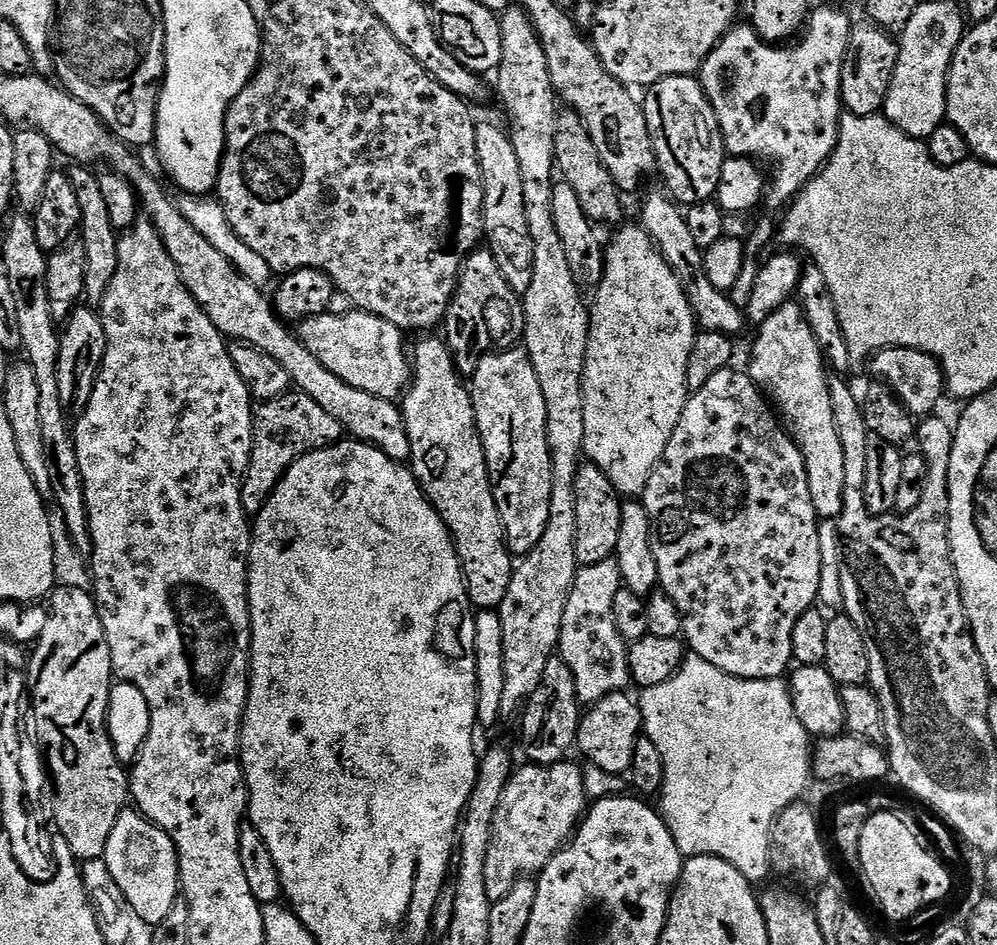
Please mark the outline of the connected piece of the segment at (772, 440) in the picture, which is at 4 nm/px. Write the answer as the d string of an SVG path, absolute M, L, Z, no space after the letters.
M732 366L723 368L721 372L714 374L714 378L710 378L710 382L706 382L706 386L702 386L702 390L689 395L686 406L682 410L682 418L678 422L678 426L662 454L662 458L656 463L656 468L648 476L648 485L644 491L642 503L652 519L652 549L654 550L654 562L658 562L659 587L666 594L670 594L670 598L678 605L678 614L682 614L682 626L684 627L682 636L686 641L687 647L690 649L691 655L706 658L706 662L710 662L710 666L718 666L718 670L743 680L778 680L785 675L784 671L786 671L785 673L789 671L788 663L792 664L794 660L791 646L794 628L797 626L798 620L807 611L814 608L816 595L820 592L820 579L824 576L824 552L820 549L820 527L822 527L822 524L814 510L814 502L810 494L810 482L806 478L806 466L798 446L792 441L792 437L788 435L783 423L778 419L777 413L774 411L773 405L766 399L765 393L760 391L760 387L752 381L747 371L740 370L740 372L735 372L734 369L735 367Z

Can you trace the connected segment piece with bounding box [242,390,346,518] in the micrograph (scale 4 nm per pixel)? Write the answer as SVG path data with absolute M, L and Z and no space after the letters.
M289 390L285 396L279 396L273 400L265 400L257 403L254 408L252 422L252 457L248 463L248 473L244 476L242 486L242 506L249 517L260 515L268 497L275 493L281 480L288 473L296 460L300 460L309 452L323 452L331 449L340 439L345 439L344 427L326 414L314 398L310 398L305 392Z

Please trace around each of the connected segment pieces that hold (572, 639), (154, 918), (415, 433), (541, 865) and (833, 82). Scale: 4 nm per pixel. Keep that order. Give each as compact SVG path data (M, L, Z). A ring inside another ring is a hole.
M614 558L606 562L577 567L574 586L566 602L566 614L562 614L558 655L566 662L566 666L570 666L574 674L578 698L584 706L598 703L602 698L606 698L606 694L625 691L632 679L628 665L629 645L618 634L618 626L614 626L614 594L618 594L621 586L620 567Z
M125 810L121 812L118 822L114 822L114 830L102 858L106 866L110 866L114 882L118 882L122 894L126 894L126 902L134 906L137 921L141 925L164 924L181 891L180 860L168 834L157 824L151 824L139 811Z
M443 339L424 340L417 346L416 353L411 353L410 383L402 397L402 411L410 438L412 473L452 535L472 607L499 609L502 598L506 598L506 590L510 590L514 557L504 541L502 518L494 502L472 393L456 371L452 351Z
M561 762L558 764L525 763L525 768L517 767L508 779L506 790L502 794L502 802L498 802L498 810L494 814L494 826L490 838L490 850L486 862L486 894L493 902L506 898L513 886L521 878L532 878L543 872L546 865L554 859L560 849L571 841L581 820L586 815L590 797L584 781L585 773L580 773L576 764Z
M813 7L799 37L800 44L793 43L791 46L777 46L762 40L751 27L736 26L704 59L699 70L698 79L710 106L714 106L727 155L747 156L765 165L772 164L776 171L773 176L771 173L766 188L766 204L772 208L783 209L791 204L797 194L820 173L836 148L842 115L842 66L852 25L853 21L848 20L847 14L836 8Z

